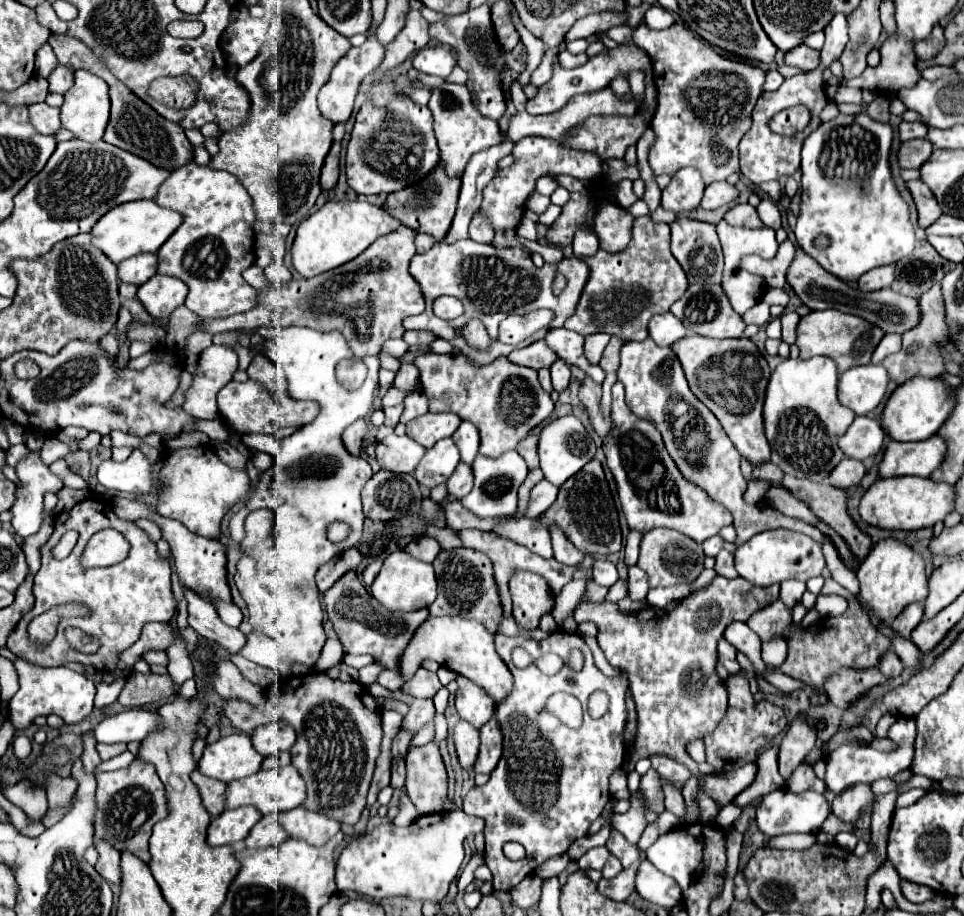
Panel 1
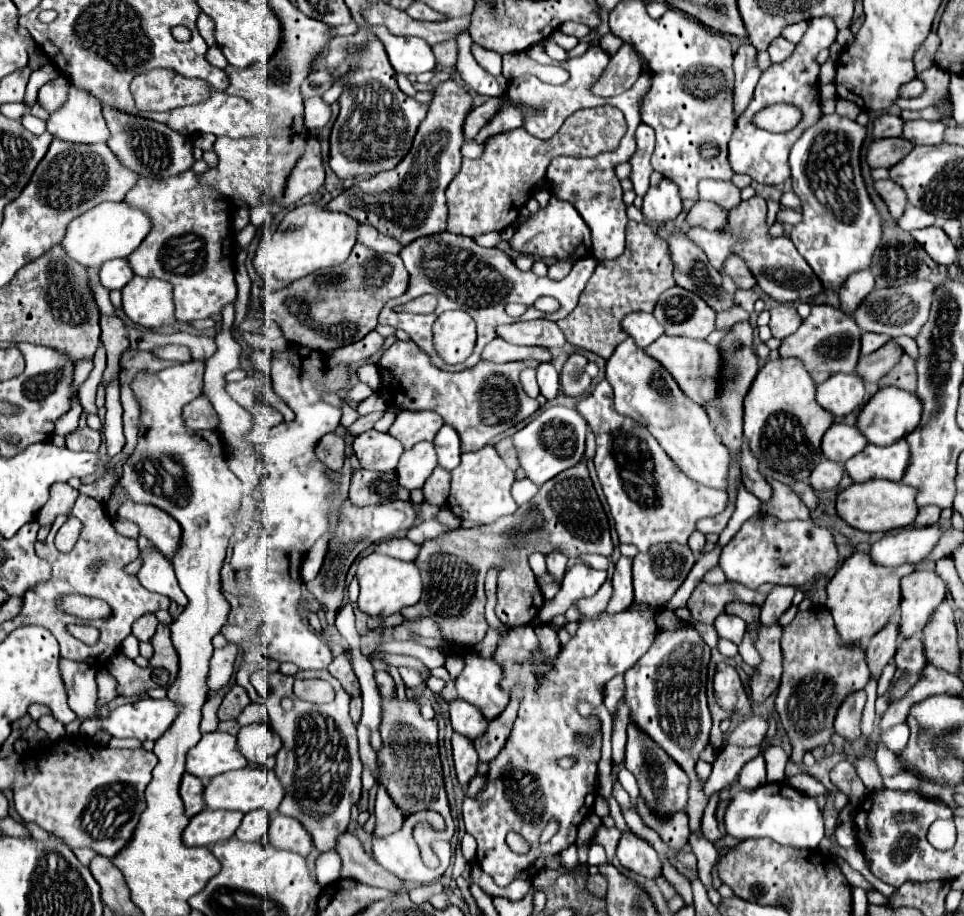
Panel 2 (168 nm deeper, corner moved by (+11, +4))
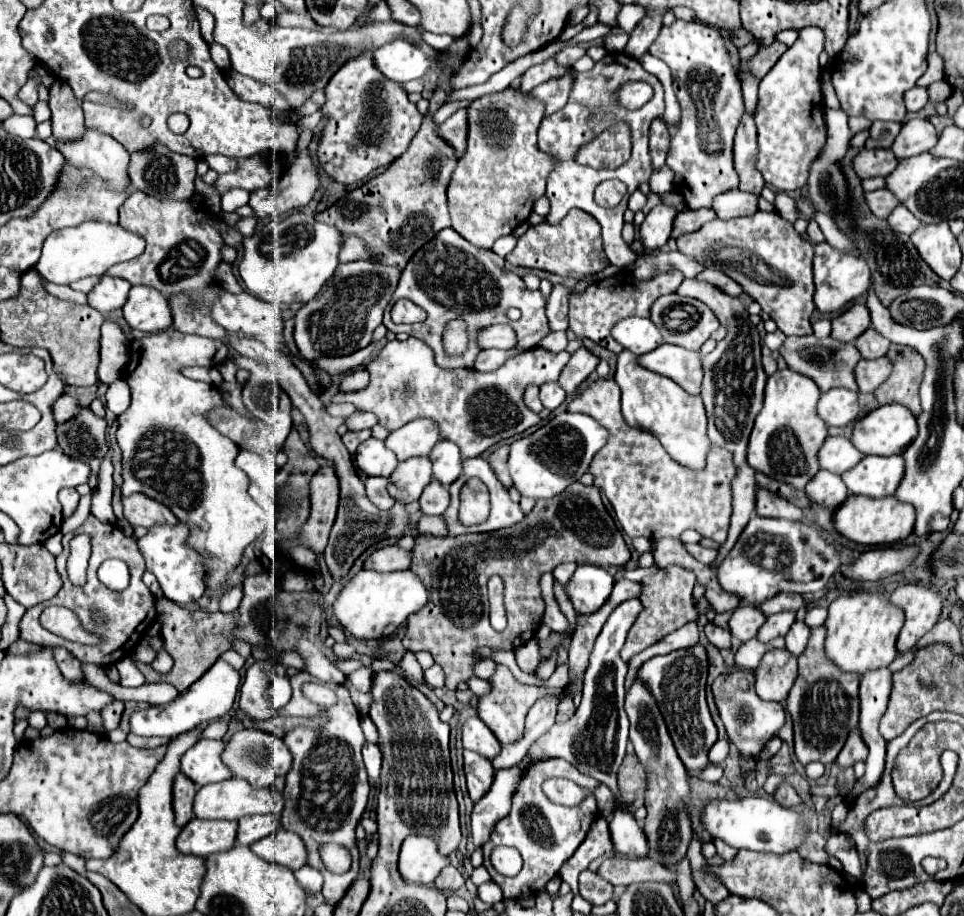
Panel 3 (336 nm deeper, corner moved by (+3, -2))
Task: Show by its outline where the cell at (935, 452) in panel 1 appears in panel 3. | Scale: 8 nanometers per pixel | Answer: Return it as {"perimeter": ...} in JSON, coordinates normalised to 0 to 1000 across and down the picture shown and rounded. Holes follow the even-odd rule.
{"perimeter":[[[899,497],[889,505],[889,510],[877,514],[872,523],[877,525],[881,538],[899,540],[899,543],[918,543],[926,540],[939,519],[937,497],[910,499]]]}

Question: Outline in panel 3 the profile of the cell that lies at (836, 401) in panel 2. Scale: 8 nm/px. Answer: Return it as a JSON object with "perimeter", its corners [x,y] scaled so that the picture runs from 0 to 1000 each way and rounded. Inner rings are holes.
{"perimeter":[[[866,422],[852,431],[848,442],[850,455],[858,464],[874,466],[889,457],[891,453],[891,433],[887,427],[881,427],[877,422]]]}

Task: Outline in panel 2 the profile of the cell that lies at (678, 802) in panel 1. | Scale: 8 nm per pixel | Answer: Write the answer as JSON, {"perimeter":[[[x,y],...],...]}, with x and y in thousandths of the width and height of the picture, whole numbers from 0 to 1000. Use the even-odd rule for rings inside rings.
{"perimeter":[[[652,789],[650,794],[650,829],[648,837],[661,848],[665,870],[671,877],[671,881],[682,890],[684,894],[692,894],[702,885],[709,885],[715,872],[715,848],[713,844],[661,791]]]}

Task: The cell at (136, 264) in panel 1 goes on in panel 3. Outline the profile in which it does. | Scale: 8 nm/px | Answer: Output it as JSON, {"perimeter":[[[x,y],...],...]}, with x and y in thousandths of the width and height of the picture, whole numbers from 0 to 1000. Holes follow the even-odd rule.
{"perimeter":[[[109,300],[92,320],[92,333],[105,342],[126,337],[132,329],[134,316],[136,316],[136,309],[130,309],[130,305]]]}

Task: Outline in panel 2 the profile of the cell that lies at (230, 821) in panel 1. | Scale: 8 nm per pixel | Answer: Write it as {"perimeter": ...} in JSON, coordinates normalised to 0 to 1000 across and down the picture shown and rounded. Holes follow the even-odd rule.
{"perimeter":[[[211,883],[209,888],[196,894],[188,916],[194,925],[217,925],[219,920],[240,916],[250,898],[248,885],[217,885]]]}

